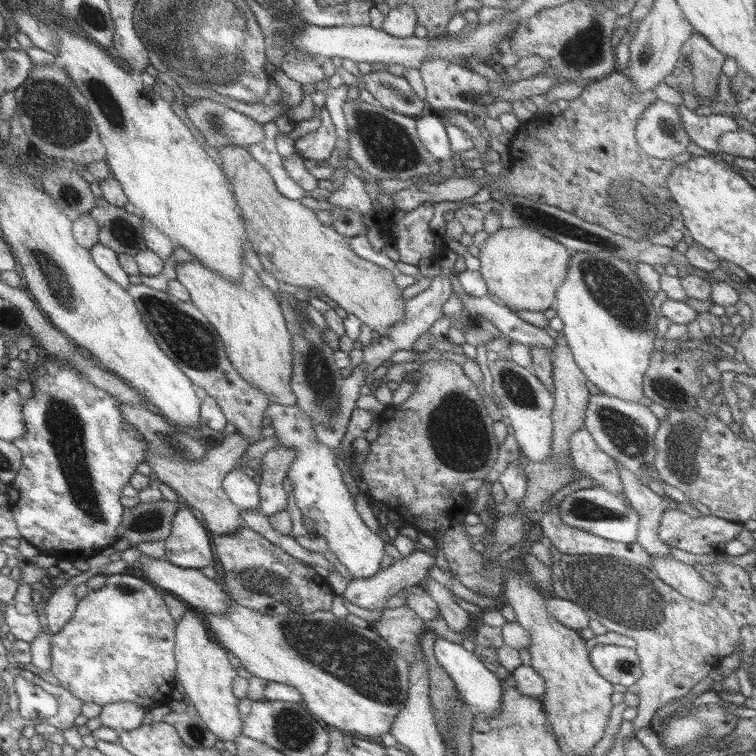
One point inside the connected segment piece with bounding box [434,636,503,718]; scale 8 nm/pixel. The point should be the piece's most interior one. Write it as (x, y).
(479, 688)

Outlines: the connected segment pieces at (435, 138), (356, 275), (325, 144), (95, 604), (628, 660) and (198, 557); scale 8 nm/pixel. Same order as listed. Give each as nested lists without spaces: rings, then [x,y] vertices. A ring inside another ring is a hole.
[[[424,112],[421,116],[415,117],[415,130],[422,146],[436,158],[436,160],[454,162],[454,153],[450,149],[450,142],[447,136],[447,125],[441,116]]]
[[[228,146],[219,150],[227,177],[233,184],[236,198],[247,220],[253,248],[258,254],[265,270],[279,282],[290,286],[301,286],[312,289],[319,288],[328,298],[338,303],[339,308],[357,316],[371,330],[376,330],[381,336],[387,337],[390,327],[404,318],[405,300],[402,299],[402,289],[394,281],[396,272],[385,270],[383,267],[358,257],[351,250],[349,237],[336,232],[330,225],[322,224],[316,218],[316,212],[303,206],[300,201],[291,200],[280,194],[275,187],[270,174],[262,163],[248,148]]]
[[[320,126],[316,131],[296,139],[294,148],[296,149],[295,153],[300,158],[320,162],[330,159],[335,145],[336,132],[333,126],[330,128]]]
[[[125,572],[110,576],[107,585],[100,590],[89,589],[87,596],[80,602],[80,607],[76,612],[75,618],[58,635],[54,636],[52,660],[55,677],[60,680],[61,686],[70,691],[70,693],[74,693],[84,702],[94,702],[103,707],[116,702],[137,702],[140,706],[145,706],[150,710],[156,708],[156,706],[168,706],[172,704],[174,702],[174,689],[179,688],[177,680],[179,662],[177,661],[176,654],[178,622],[172,615],[172,612],[170,612],[169,605],[164,596],[165,592],[146,580],[146,578],[137,578]]]
[[[596,645],[589,651],[590,663],[601,678],[628,689],[642,675],[639,658],[632,648]]]
[[[185,505],[175,516],[173,533],[167,540],[166,558],[184,568],[206,568],[216,562],[214,535]]]

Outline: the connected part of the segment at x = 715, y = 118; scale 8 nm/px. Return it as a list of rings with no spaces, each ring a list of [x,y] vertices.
[[[683,104],[678,105],[677,109],[690,141],[705,150],[706,154],[715,153],[720,158],[724,158],[720,153],[718,140],[724,132],[738,131],[736,120],[724,114],[698,116],[696,111],[688,109]]]

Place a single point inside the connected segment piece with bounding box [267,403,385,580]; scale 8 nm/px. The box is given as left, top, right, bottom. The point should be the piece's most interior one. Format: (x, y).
(318, 487)

